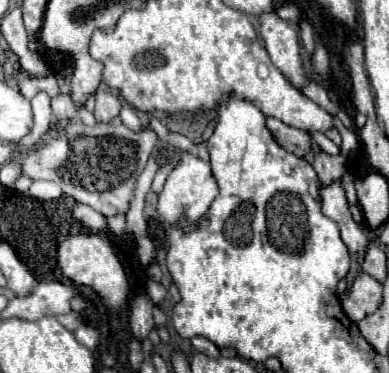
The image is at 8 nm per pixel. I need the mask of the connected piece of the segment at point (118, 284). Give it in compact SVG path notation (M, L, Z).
M73 235L73 237L65 239L59 245L57 263L59 263L65 277L69 277L75 285L91 287L109 309L119 311L127 303L129 283L127 283L125 271L121 269L121 263L117 259L115 249L111 247L111 243L101 239L99 235Z

